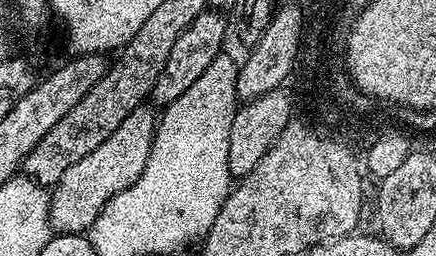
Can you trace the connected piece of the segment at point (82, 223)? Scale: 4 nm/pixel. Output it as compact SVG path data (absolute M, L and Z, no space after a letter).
M142 104L95 148L95 152L87 152L83 160L71 164L67 172L52 187L49 195L49 225L54 231L63 234L85 234L95 224L99 212L119 192L131 188L139 176L143 176L143 168L147 168L147 160L151 156L153 137L157 132L158 115L154 107Z

